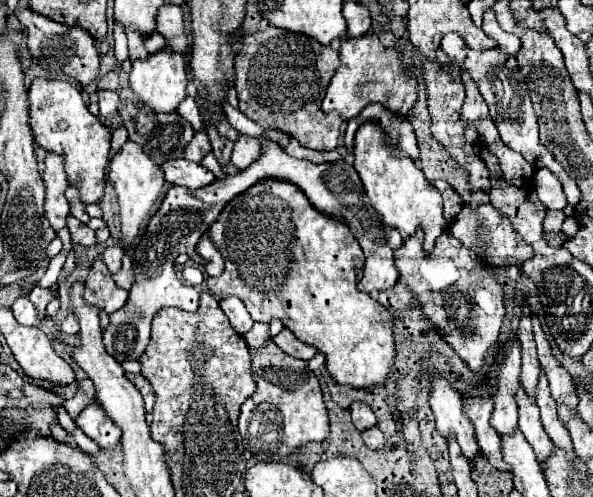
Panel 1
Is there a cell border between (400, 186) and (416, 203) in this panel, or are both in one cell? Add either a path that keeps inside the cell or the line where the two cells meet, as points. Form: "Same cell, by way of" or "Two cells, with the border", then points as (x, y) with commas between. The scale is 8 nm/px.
Same cell, by way of (409, 194)

